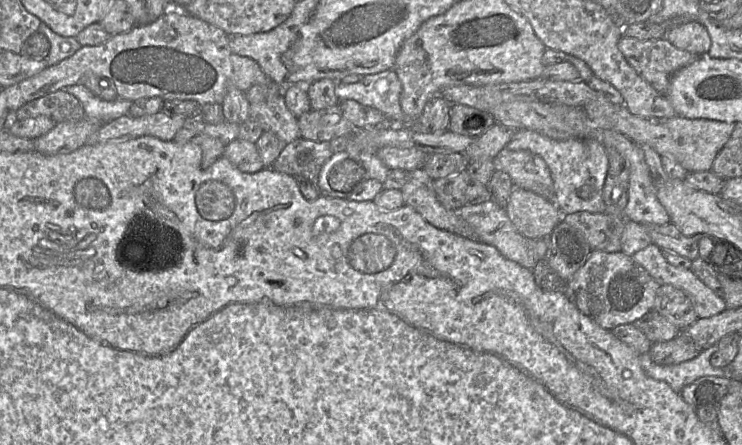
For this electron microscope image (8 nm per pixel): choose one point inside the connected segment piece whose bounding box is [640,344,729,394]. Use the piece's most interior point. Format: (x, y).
(677, 376)

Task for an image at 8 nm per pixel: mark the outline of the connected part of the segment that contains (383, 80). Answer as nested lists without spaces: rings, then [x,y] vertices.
[[[394,69],[362,76],[352,84],[337,82],[335,94],[339,100],[355,100],[375,108],[387,118],[387,125],[403,124],[406,120],[400,106],[402,84]]]

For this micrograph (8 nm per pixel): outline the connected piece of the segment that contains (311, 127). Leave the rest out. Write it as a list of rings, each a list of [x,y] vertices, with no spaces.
[[[338,106],[323,110],[310,109],[297,118],[301,137],[316,142],[352,135],[355,127],[347,120]]]

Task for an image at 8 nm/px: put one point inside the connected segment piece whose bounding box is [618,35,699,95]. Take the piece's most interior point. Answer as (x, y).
(656, 61)

